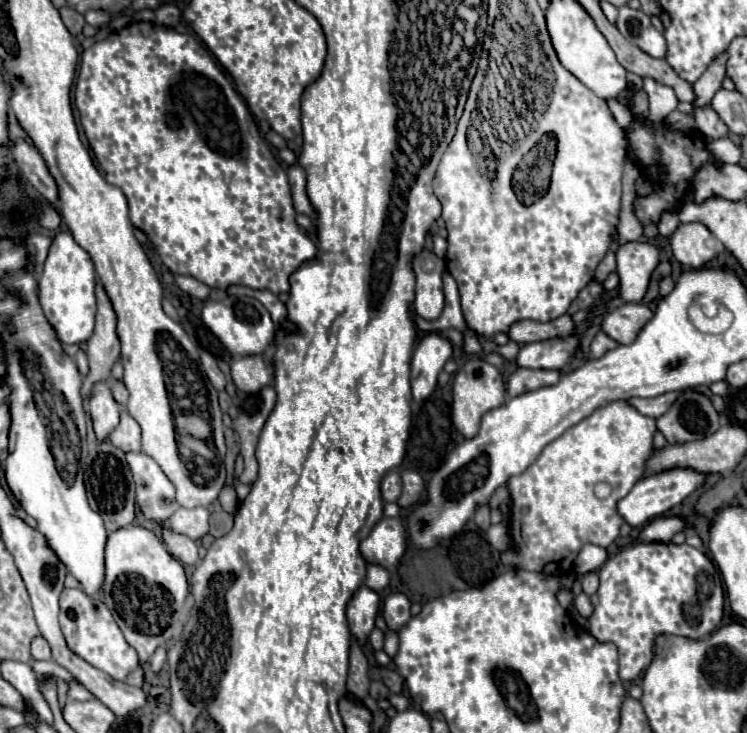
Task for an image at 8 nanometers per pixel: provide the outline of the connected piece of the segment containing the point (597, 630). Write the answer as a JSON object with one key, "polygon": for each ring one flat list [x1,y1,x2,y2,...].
{"polygon":[[639,543,631,545,617,555,609,557,599,569,599,591,591,597,593,613,589,617,589,633,601,643,613,643,619,651,619,677,623,683,631,683,641,677,655,659,657,635,679,635,687,639,703,639,717,629,723,617,723,585,717,569,709,557,683,543]]}

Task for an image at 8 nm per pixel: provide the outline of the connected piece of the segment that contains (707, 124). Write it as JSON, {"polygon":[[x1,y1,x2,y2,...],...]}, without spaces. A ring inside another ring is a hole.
{"polygon":[[707,105,707,107,695,107,693,117,695,117,697,129,699,129,705,137,723,139,723,137,729,137,729,135,731,135,729,127,721,121,721,117,713,111,711,105]]}

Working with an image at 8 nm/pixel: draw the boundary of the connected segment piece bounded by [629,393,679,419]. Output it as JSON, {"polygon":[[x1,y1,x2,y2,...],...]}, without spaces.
{"polygon":[[669,393,669,395,657,395,657,397,651,397,651,399,639,399,639,397,633,397,629,399,629,405,635,407,641,415,647,415,647,417,661,417,669,407,671,403,677,399,679,393]]}

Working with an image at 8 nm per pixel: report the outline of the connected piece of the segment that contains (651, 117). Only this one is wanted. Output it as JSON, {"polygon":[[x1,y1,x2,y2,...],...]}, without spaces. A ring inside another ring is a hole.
{"polygon":[[644,78,642,88,648,95,647,121,649,123,661,123,669,113,673,113,677,109,679,100,675,97,672,88,662,85,652,78]]}

